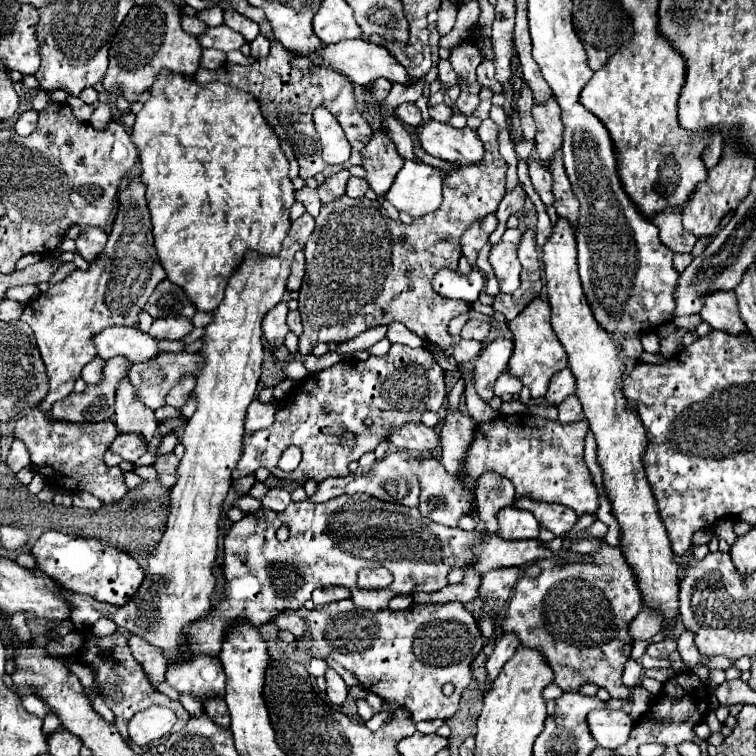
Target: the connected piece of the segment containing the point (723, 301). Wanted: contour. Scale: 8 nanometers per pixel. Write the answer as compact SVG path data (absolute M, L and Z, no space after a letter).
M716 292L716 296L708 296L708 300L704 300L700 318L714 330L722 330L732 336L746 332L746 326L738 314L734 292Z

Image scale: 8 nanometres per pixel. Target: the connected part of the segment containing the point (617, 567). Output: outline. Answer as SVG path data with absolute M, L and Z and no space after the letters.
M600 540L600 548L596 552L590 552L588 556L588 562L570 562L558 556L542 558L524 568L514 588L514 596L510 598L502 630L514 632L520 638L520 642L528 644L530 648L540 648L550 668L554 670L554 682L564 692L578 692L580 686L592 682L600 688L606 688L612 698L626 700L630 698L630 688L622 684L622 670L632 650L628 622L634 620L636 614L642 610L642 596L636 590L636 578L632 576L632 570L628 568L620 548L608 546L604 540Z

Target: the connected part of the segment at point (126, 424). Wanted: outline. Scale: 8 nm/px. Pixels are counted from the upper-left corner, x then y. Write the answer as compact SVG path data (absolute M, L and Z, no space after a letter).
M128 378L120 380L120 384L116 386L114 422L118 432L142 432L146 440L152 440L152 434L158 428L154 410L150 410L140 402Z

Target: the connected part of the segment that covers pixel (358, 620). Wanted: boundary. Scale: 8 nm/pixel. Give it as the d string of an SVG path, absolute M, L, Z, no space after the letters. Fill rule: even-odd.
M340 600L336 604L310 610L306 622L312 634L310 654L314 658L334 658L346 670L358 676L362 688L378 694L384 700L394 700L400 706L408 708L412 712L414 722L434 720L434 718L448 720L456 714L460 696L464 688L468 688L468 684L472 682L470 664L478 656L484 644L476 620L460 604L430 604L430 606L412 604L410 608L398 612L392 610L370 612L370 610L354 608L352 600ZM446 682L454 684L452 696L444 696L442 692L442 686Z

